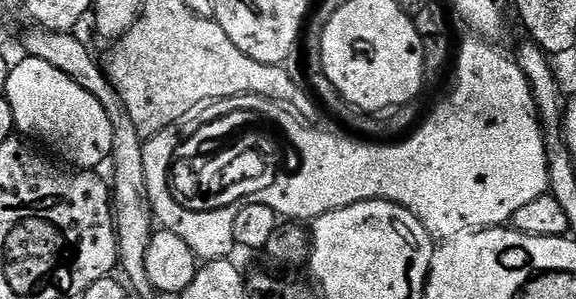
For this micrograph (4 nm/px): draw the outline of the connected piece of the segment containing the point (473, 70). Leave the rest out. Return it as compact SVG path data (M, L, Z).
M470 36L459 50L457 47L456 62L457 58L455 90L427 116L426 123L422 127L419 125L409 137L402 140L407 142L402 142L399 146L365 146L362 142L353 142L350 138L341 138L340 135L329 134L326 130L313 130L310 127L313 125L304 124L303 119L283 103L269 102L259 94L218 98L215 102L207 102L206 105L198 107L194 113L183 119L183 131L179 125L169 126L145 139L144 176L148 180L148 196L152 200L157 225L168 232L176 232L176 236L180 236L180 240L184 240L184 244L188 244L188 248L192 248L192 252L203 263L219 261L218 250L226 250L229 246L235 245L232 223L236 221L239 204L228 204L219 210L189 210L181 201L177 202L174 199L167 174L170 164L174 164L176 160L174 149L182 141L184 134L196 132L196 128L228 112L252 110L265 114L273 125L275 122L286 133L287 140L298 149L298 154L302 157L302 167L295 174L283 173L264 192L248 196L245 204L268 204L268 208L277 212L279 219L297 220L306 224L327 210L339 210L357 202L395 202L397 206L412 212L412 216L416 216L416 220L424 224L430 237L435 240L455 238L471 230L505 227L523 204L529 204L531 200L536 200L536 196L549 191L546 136L535 113L529 82L518 67L517 61L509 53L501 54L489 41L478 36Z

